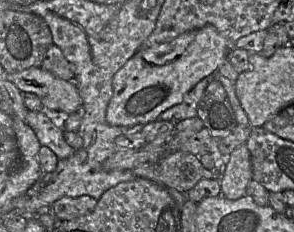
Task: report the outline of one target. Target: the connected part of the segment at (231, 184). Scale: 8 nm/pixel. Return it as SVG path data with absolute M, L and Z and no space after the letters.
M241 144L227 157L225 172L220 179L223 197L236 200L246 194L246 188L252 180L252 166L249 149Z

